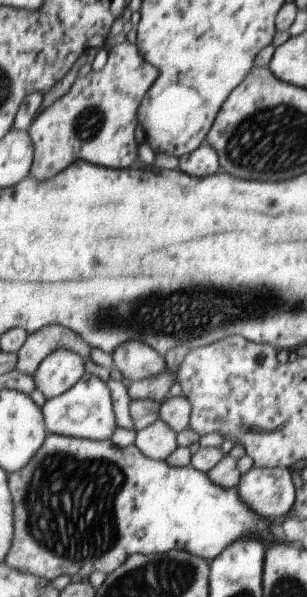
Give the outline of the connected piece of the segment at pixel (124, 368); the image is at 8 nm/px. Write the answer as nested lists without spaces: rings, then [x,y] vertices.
[[[132,338],[123,341],[119,348],[113,349],[113,353],[109,355],[111,368],[117,369],[123,378],[153,377],[165,369],[163,359],[148,343]]]

